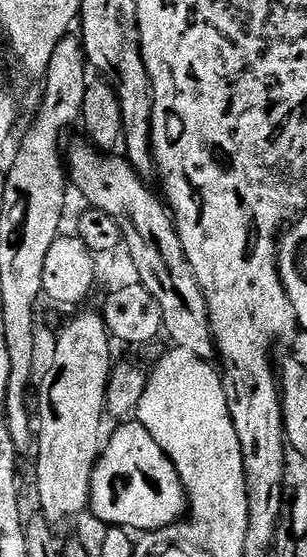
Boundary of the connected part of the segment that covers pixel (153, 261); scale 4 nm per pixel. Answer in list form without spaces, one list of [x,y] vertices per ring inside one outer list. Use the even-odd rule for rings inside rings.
[[[84,143],[68,148],[65,161],[70,184],[80,189],[90,208],[100,209],[119,225],[126,256],[131,257],[139,276],[138,284],[144,285],[161,307],[166,336],[171,336],[170,344],[204,359],[214,358],[215,336],[211,333],[205,295],[193,275],[193,267],[189,267],[166,204],[147,190],[148,182],[122,156],[111,158],[92,144]]]

